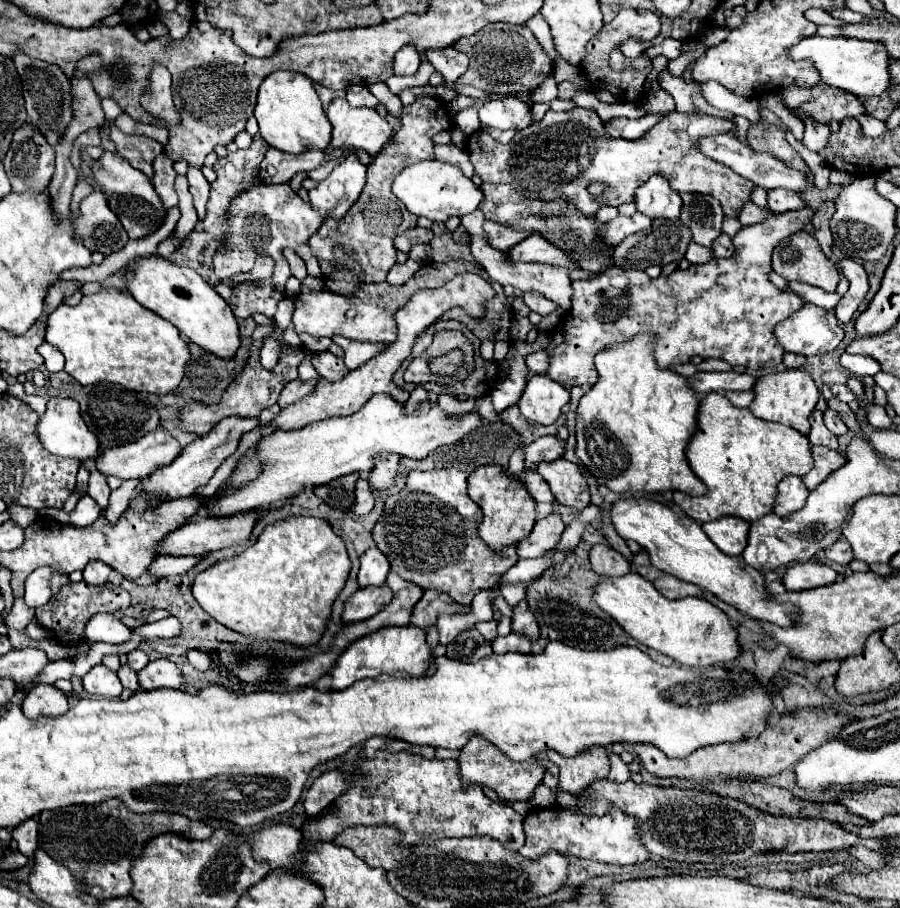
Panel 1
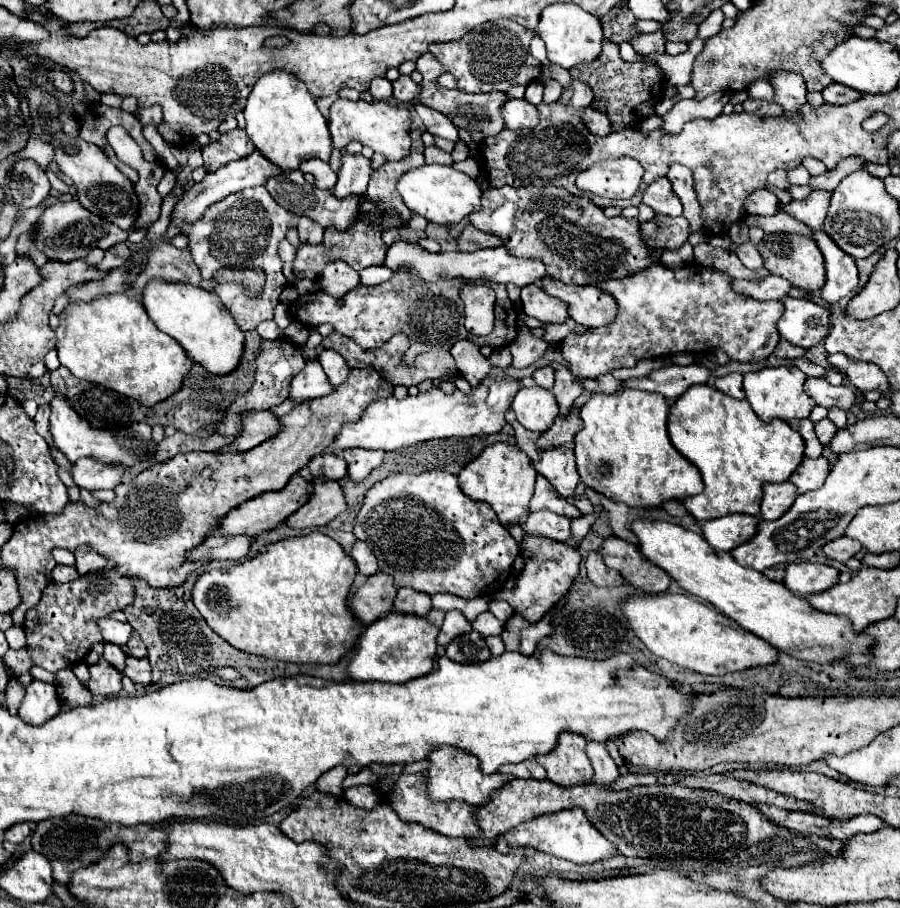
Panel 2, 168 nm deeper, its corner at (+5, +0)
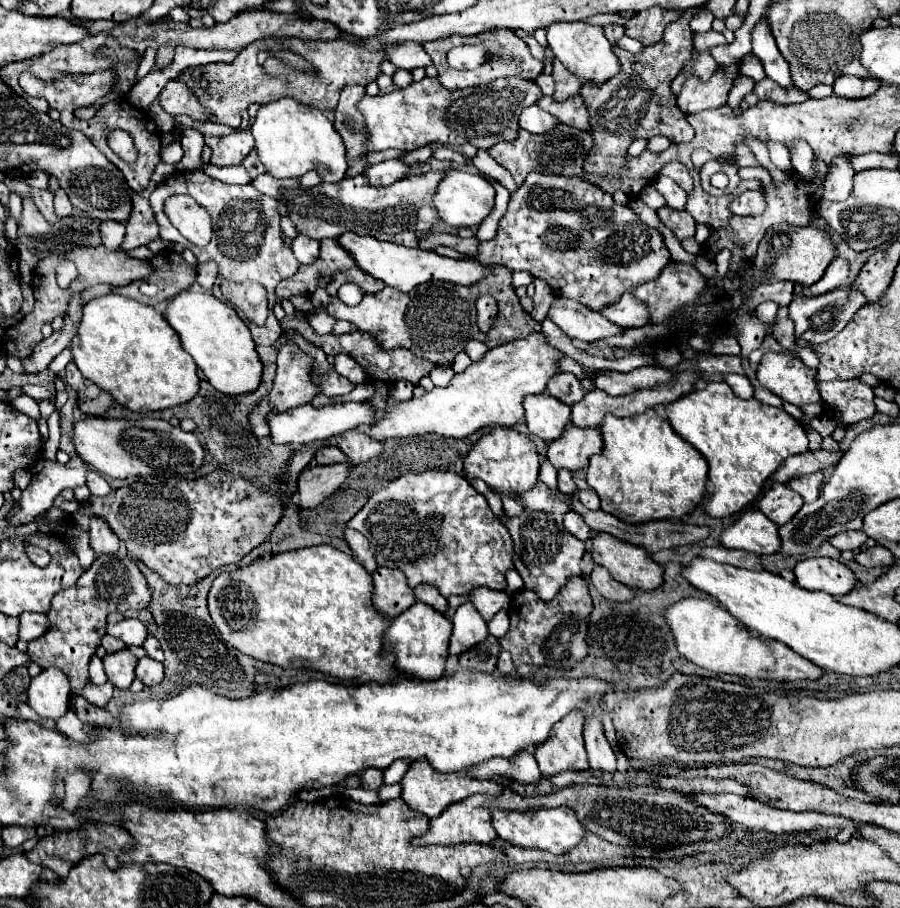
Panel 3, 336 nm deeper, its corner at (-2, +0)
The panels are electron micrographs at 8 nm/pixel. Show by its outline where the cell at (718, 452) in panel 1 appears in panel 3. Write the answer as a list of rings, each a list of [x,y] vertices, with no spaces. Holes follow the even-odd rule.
[[[707,382],[703,390],[693,390],[665,408],[673,430],[699,450],[709,464],[711,496],[705,502],[705,512],[713,518],[743,512],[757,500],[765,482],[787,456],[807,452],[809,440],[793,416],[755,398],[737,398],[727,382]]]

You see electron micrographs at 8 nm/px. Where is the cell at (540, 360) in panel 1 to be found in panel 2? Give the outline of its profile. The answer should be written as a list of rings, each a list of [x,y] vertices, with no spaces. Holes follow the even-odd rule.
[[[544,366],[544,368],[536,370],[532,378],[534,378],[534,382],[538,386],[542,386],[546,390],[552,390],[552,386],[554,386],[554,368],[552,366]]]

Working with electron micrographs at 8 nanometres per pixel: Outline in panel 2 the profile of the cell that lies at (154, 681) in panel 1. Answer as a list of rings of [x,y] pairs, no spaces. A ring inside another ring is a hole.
[[[126,658],[126,668],[124,674],[134,682],[134,684],[142,684],[148,686],[150,684],[150,662],[146,658]]]

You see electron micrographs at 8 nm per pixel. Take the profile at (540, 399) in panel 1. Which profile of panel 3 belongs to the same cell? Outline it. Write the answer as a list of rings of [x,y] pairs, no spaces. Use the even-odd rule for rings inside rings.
[[[529,394],[525,396],[523,406],[529,432],[547,442],[559,438],[569,422],[571,408],[549,394]]]

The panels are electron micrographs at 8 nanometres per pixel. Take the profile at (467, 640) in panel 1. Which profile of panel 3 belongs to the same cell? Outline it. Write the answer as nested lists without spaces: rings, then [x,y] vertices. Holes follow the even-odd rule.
[[[487,636],[485,642],[469,648],[459,656],[459,666],[469,670],[479,670],[479,672],[493,672],[499,652],[501,652],[499,640],[493,636]]]

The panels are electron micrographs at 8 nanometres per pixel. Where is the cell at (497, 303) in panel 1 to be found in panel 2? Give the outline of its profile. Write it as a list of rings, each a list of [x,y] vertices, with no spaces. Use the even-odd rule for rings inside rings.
[[[396,272],[390,280],[378,286],[356,286],[346,294],[346,302],[338,306],[336,298],[326,292],[314,292],[300,296],[294,304],[290,304],[292,316],[308,328],[316,328],[320,324],[332,324],[336,332],[352,338],[364,349],[380,348],[394,334],[406,334],[410,338],[410,354],[418,356],[422,352],[446,350],[456,340],[470,340],[474,344],[488,344],[490,348],[508,346],[516,338],[516,310],[506,294],[506,286],[490,284],[496,292],[496,326],[488,336],[472,336],[464,328],[464,304],[460,300],[462,280],[438,280],[428,284],[418,276]]]

